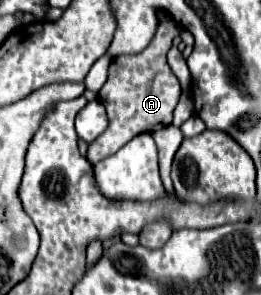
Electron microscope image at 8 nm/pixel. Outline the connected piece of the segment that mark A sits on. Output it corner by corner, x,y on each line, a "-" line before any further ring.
161,21
154,35
154,43
148,47
152,57
144,59
154,63
110,63
108,79
98,91
98,99
106,107
108,129
88,145
86,159
92,165
114,155
136,135
152,133
172,123
172,111
180,99
180,83
176,81
176,77
172,77
172,69
168,69
166,53
172,47
172,39
176,35
180,35
180,25
176,25
174,21

